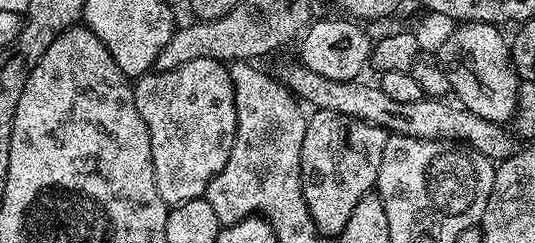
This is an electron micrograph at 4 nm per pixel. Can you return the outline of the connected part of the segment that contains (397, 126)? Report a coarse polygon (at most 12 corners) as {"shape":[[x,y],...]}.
{"shape":[[297,57],[272,74],[307,107],[390,136],[464,142],[495,164],[515,135],[454,100],[392,100]]}

